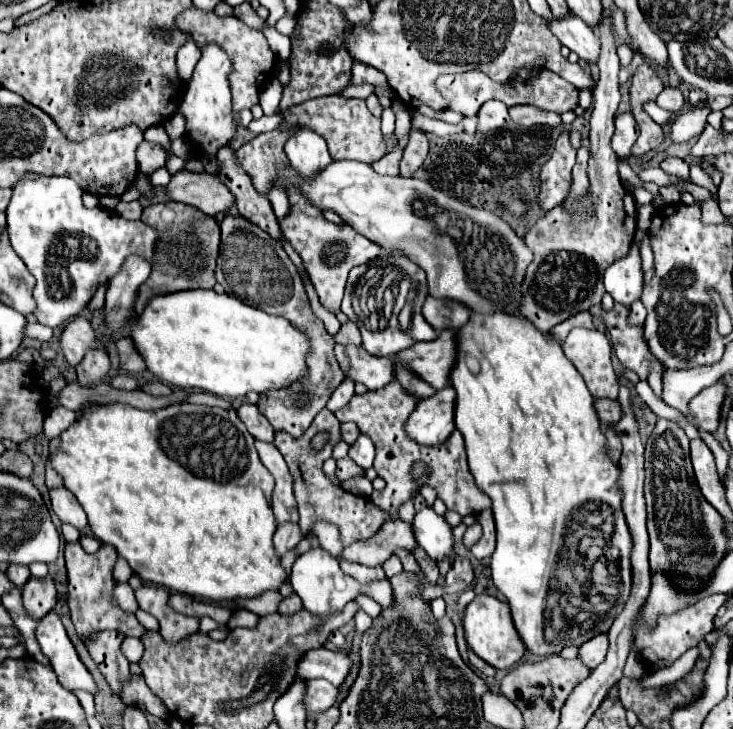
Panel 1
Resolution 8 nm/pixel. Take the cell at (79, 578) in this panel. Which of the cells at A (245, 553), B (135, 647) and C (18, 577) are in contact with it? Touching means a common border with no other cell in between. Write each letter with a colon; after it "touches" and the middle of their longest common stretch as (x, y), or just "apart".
A: touches (113, 547)
B: touches (132, 635)
C: apart

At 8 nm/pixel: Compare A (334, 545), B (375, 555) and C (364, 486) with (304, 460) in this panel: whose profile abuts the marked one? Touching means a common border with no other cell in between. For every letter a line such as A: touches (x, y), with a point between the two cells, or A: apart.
A: touches (332, 524)
B: touches (371, 536)
C: touches (354, 493)

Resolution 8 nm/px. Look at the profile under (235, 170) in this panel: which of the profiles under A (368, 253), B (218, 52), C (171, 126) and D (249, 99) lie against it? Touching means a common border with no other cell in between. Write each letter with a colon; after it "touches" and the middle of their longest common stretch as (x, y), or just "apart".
A: touches (280, 229)
B: touches (220, 147)
C: apart
D: apart

